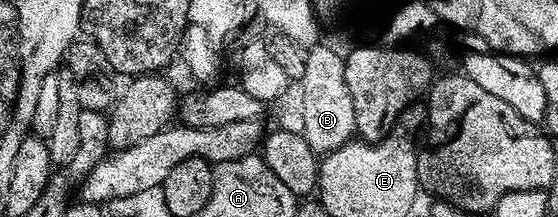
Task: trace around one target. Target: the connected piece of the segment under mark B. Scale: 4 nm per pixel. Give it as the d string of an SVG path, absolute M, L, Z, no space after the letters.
M316 45L305 54L305 73L298 80L299 115L303 118L301 132L309 148L319 157L341 149L352 142L355 135L353 97L349 97L349 85L345 85L345 58L331 47Z

